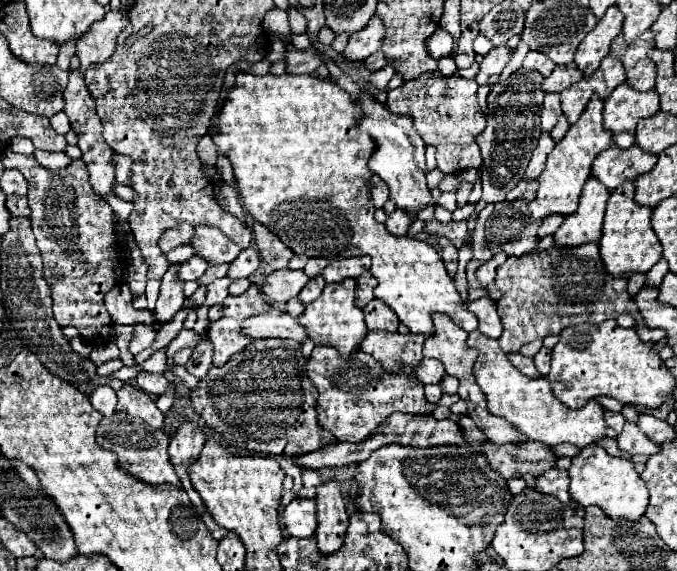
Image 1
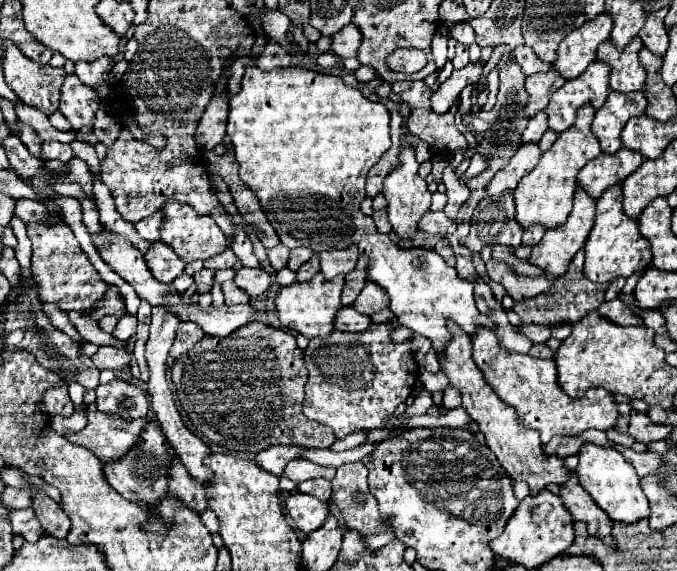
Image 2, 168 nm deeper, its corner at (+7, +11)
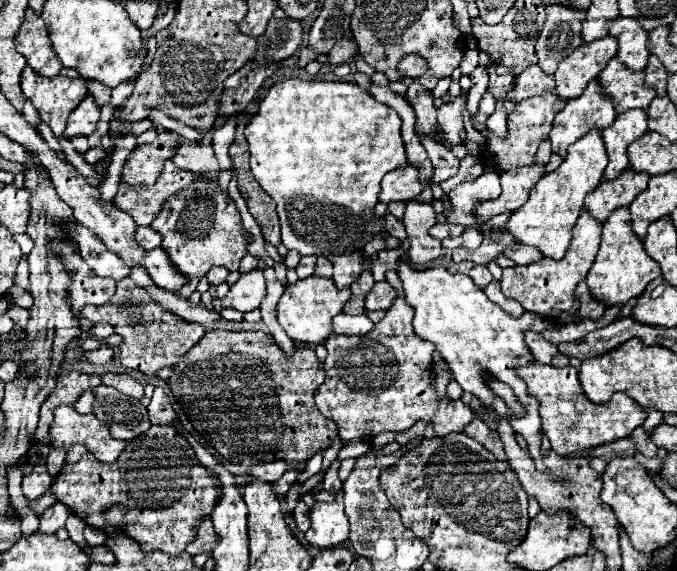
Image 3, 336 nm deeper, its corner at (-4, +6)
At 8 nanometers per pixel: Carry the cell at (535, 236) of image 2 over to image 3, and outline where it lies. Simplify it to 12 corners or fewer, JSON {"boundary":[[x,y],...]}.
{"boundary":[[507,247],[503,255],[517,265],[531,265],[543,257],[535,247]]}

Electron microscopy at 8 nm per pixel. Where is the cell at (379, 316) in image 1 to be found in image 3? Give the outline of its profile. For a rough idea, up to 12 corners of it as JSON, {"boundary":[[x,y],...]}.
{"boundary":[[387,281],[375,283],[365,309],[387,311],[397,293]]}

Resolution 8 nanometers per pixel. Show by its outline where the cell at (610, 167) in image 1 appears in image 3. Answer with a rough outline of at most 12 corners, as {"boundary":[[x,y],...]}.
{"boundary":[[627,169],[585,197],[585,209],[605,223],[647,187],[647,173]]}

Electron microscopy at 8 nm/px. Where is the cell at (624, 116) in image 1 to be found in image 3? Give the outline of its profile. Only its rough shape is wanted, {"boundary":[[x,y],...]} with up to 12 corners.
{"boundary":[[631,109],[601,131],[609,155],[603,179],[629,167],[627,147],[647,133],[647,113]]}

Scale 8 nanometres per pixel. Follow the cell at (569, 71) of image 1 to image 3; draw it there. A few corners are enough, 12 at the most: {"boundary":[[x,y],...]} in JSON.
{"boundary":[[555,93],[521,101],[507,139],[491,135],[485,115],[471,121],[487,139],[497,173],[531,165],[563,101]]}

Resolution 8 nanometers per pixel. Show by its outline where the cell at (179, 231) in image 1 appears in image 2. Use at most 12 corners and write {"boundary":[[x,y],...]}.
{"boundary":[[156,212],[136,224],[144,240],[160,240],[162,212]]}

